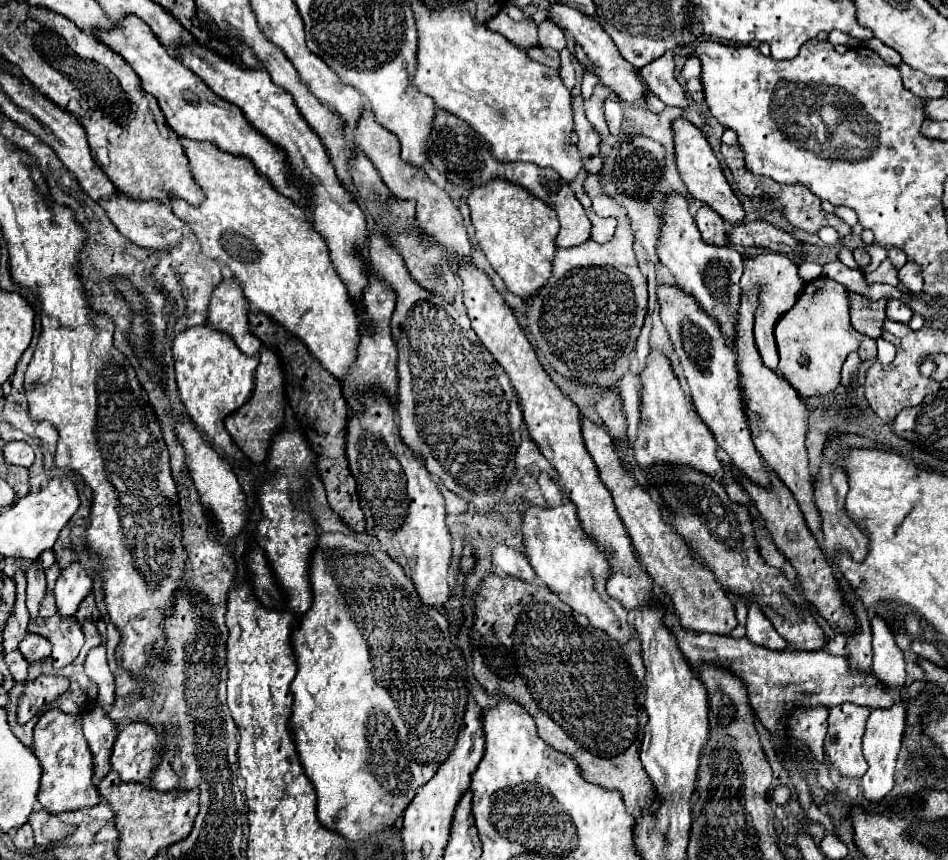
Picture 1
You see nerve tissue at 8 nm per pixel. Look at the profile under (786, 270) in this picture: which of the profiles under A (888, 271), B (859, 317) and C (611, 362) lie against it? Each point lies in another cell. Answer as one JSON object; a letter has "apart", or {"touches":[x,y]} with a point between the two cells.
{"A":"apart","B":"apart","C":"apart"}

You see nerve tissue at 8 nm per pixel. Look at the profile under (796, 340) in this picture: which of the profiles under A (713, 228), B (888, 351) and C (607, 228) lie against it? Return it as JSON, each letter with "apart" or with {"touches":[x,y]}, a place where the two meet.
{"A":"apart","B":{"touches":[877,349]},"C":"apart"}

